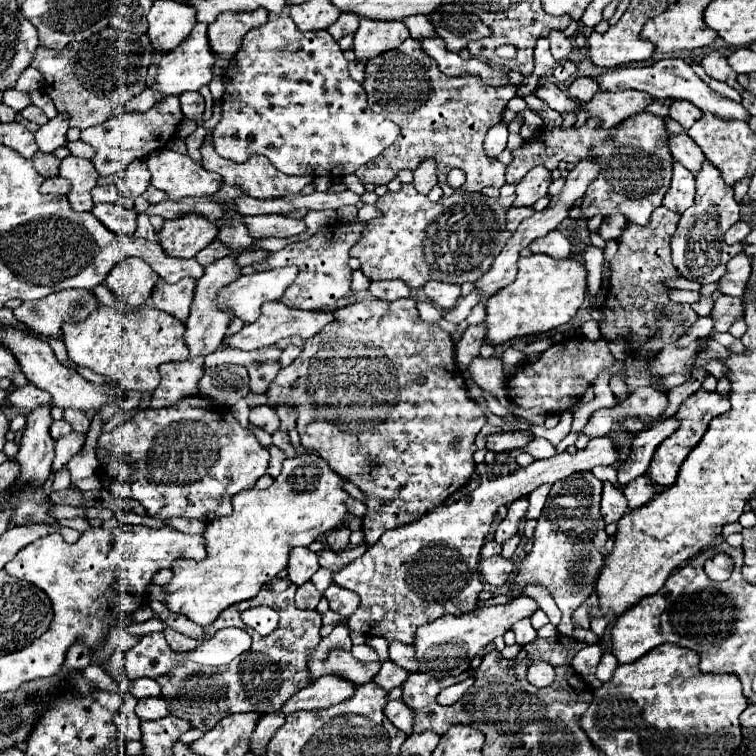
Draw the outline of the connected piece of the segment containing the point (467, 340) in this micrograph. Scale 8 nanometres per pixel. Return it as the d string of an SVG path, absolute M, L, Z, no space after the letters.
M485 322L469 326L463 332L461 340L455 342L455 360L457 360L459 368L469 366L471 358L475 358L479 354L479 348L481 348L483 340L485 340Z

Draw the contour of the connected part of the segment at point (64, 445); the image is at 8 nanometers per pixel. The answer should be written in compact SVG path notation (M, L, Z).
M71 432L65 438L59 438L59 442L55 442L55 460L53 460L53 472L61 470L67 466L67 462L81 450L81 446L85 444L85 436L77 436L75 432Z

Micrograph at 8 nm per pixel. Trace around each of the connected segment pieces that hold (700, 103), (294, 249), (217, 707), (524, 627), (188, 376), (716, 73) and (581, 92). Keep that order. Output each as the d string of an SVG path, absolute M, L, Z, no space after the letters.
M663 58L651 66L635 66L635 68L619 68L607 74L601 74L595 78L601 84L601 90L643 90L653 98L679 98L679 100L691 100L697 108L701 108L701 112L709 112L715 114L719 118L725 120L741 120L741 122L749 122L751 114L747 112L747 108L741 102L733 102L721 94L715 94L693 70L691 66L681 60L681 58Z
M359 220L335 222L331 226L321 228L317 234L313 234L305 242L295 242L285 246L279 252L269 252L269 258L263 264L255 264L255 268L269 270L269 268L279 268L289 264L299 266L297 280L287 288L281 302L301 310L325 310L351 290L353 270L349 266L349 248L357 242L357 236L361 236L361 228L363 228L363 222Z
M273 578L267 582L253 600L255 604L265 604L277 610L279 626L269 636L253 634L251 650L237 656L223 672L203 674L201 682L193 684L189 680L183 686L183 692L169 700L171 714L189 720L193 728L207 732L221 718L235 712L277 712L277 708L281 708L281 704L285 704L285 700L297 692L297 688L309 684L311 676L307 662L321 642L321 614L317 610L295 608L295 590L297 586L289 578Z
M523 618L521 622L513 624L511 630L515 632L517 644L521 644L521 646L525 646L525 644L529 644L529 642L533 642L537 638L537 630L531 626L531 620L529 618Z
M193 356L183 362L165 362L159 366L159 372L161 384L153 392L151 408L167 408L185 396L195 396L203 376L203 356Z
M711 50L707 56L701 58L701 66L705 68L705 72L721 82L727 82L731 88L743 92L743 88L737 84L737 72L729 66L727 56L723 50Z
M583 76L583 78L575 78L567 90L569 90L569 96L571 98L585 102L585 100L591 100L597 94L599 84L593 78Z

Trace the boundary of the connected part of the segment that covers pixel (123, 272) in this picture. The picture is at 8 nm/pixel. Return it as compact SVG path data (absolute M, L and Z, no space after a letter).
M125 258L117 262L107 276L107 286L129 306L143 304L149 298L155 282L157 274L141 258Z

